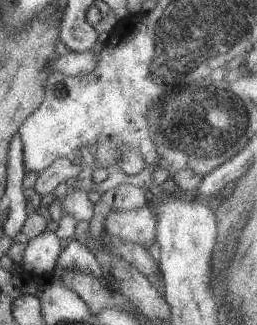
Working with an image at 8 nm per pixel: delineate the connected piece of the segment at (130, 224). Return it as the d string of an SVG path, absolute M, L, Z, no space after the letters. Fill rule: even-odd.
M142 206L135 210L109 211L102 225L106 235L146 248L155 246L155 212Z

